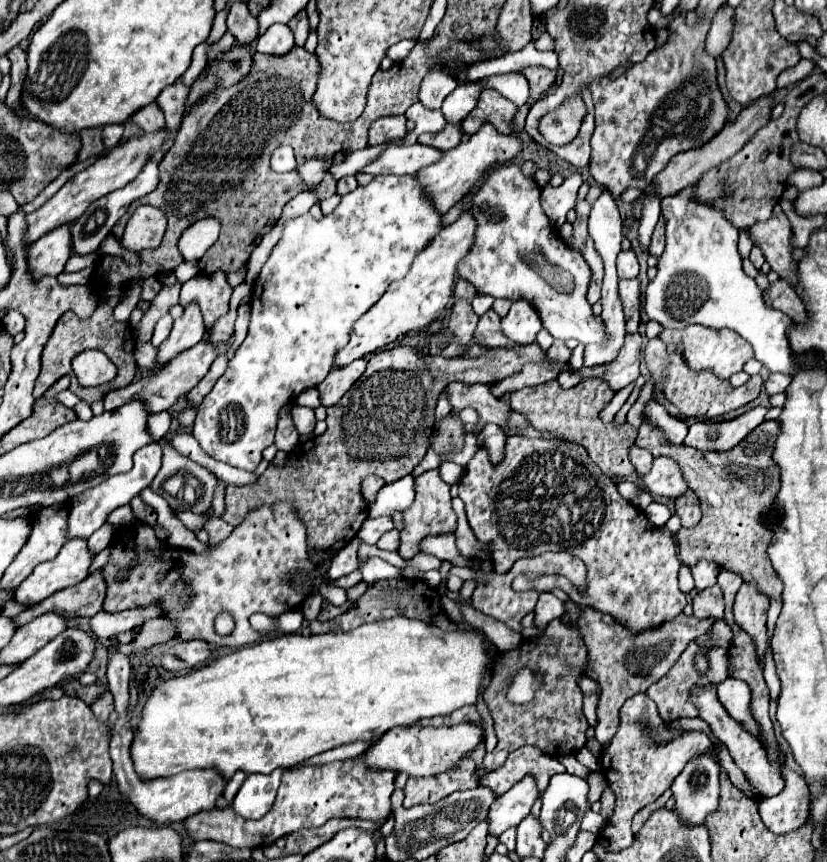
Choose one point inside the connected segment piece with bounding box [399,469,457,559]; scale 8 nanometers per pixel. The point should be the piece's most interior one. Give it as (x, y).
(431, 513)

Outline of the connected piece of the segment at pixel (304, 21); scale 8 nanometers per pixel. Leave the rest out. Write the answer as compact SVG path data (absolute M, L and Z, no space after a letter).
M305 9L295 19L289 21L289 29L295 35L295 45L305 45L307 35L309 35L309 19L307 19L307 11Z

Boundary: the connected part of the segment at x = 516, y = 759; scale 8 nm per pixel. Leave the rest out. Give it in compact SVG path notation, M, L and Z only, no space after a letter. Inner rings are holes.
M521 747L517 751L513 751L505 765L487 773L481 779L481 785L487 785L491 789L495 789L497 795L503 795L507 789L511 789L511 785L515 785L515 781L523 779L525 775L533 775L537 781L539 791L543 791L551 779L551 775L555 773L565 773L565 765L559 763L559 759L549 757L545 753L541 753L535 747Z

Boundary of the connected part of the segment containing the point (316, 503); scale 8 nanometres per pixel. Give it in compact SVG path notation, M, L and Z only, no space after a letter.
M515 345L511 349L507 347L497 347L491 349L491 353L487 353L487 357L481 357L479 361L465 361L461 357L455 359L445 359L445 357L427 357L427 361L415 357L411 347L391 347L385 351L377 351L371 355L369 365L365 369L365 373L355 381L355 385L343 395L343 399L337 405L327 407L327 431L319 437L313 437L309 441L305 441L303 445L299 443L287 459L285 467L275 467L269 465L269 469L259 477L259 481L255 485L247 485L247 487L237 487L237 485L227 485L225 489L225 513L223 513L223 521L227 521L229 525L237 527L245 515L253 509L257 509L259 505L273 505L273 503L293 503L293 509L297 511L297 517L303 521L305 529L307 529L307 551L309 551L309 561L319 567L325 563L331 563L333 557L343 549L343 545L347 545L347 541L351 541L357 531L361 529L361 525L368 518L368 503L364 500L361 493L361 483L365 477L369 475L381 475L387 483L393 483L405 475L409 475L425 457L427 449L429 449L429 437L433 433L433 411L439 399L439 393L443 391L443 387L451 381L463 381L463 383L485 383L487 381L495 381L495 377L505 379L511 375L517 375L521 371L521 367L525 363L547 363L555 369L559 369L559 373L569 371L569 373L579 373L583 377L591 377L591 375L601 375L607 365L595 365L595 367L583 367L579 371L575 371L569 361L561 363L561 361L551 361L547 359L547 353L537 345Z

